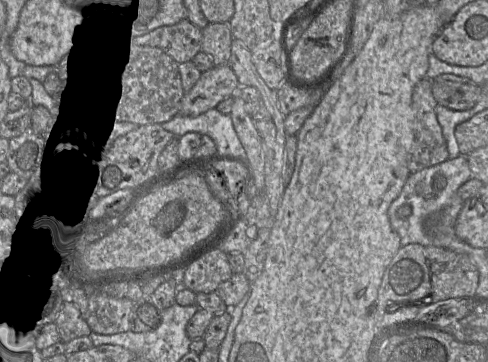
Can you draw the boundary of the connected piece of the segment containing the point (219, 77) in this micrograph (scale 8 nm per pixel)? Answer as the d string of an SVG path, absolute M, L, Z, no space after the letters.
M229 64L213 66L201 74L193 88L184 93L179 114L196 117L216 108L224 99L235 94L240 87Z

